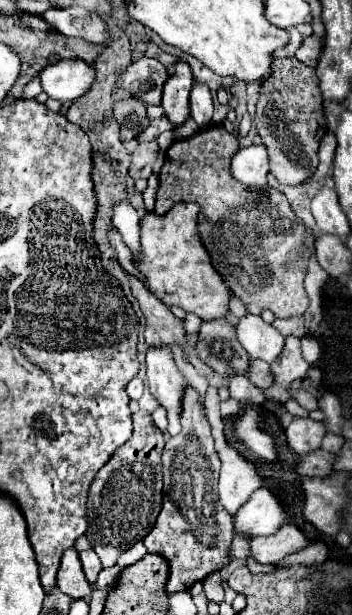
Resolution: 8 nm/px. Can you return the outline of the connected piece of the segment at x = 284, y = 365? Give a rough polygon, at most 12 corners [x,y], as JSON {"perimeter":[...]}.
{"perimeter":[[285,339],[281,355],[271,363],[275,383],[303,379],[309,363],[301,357],[299,339]]}

